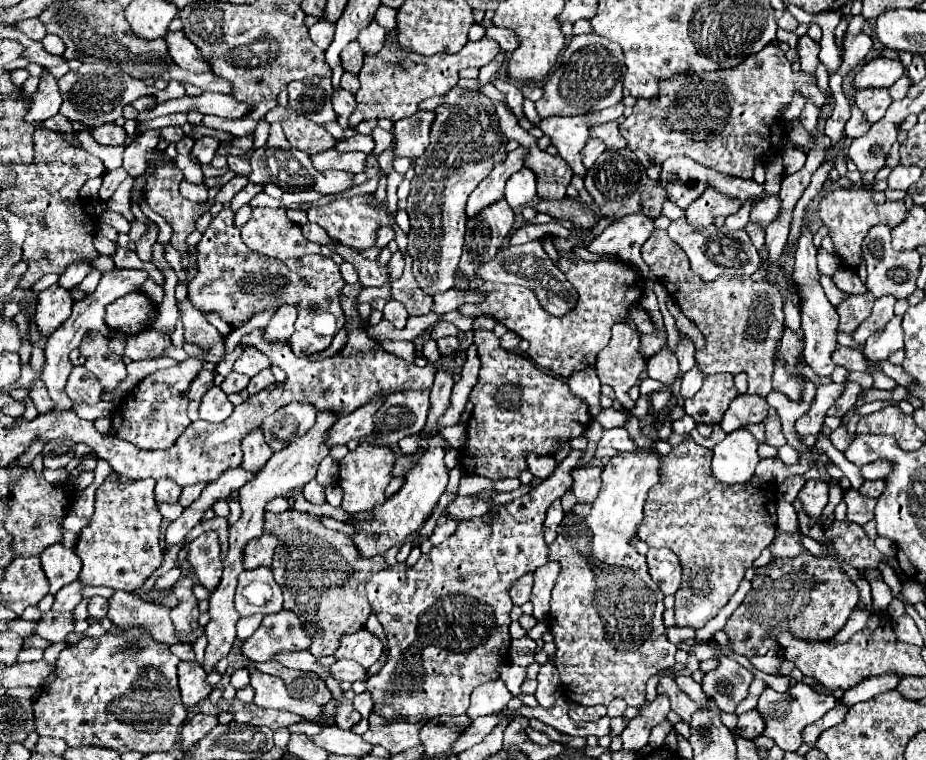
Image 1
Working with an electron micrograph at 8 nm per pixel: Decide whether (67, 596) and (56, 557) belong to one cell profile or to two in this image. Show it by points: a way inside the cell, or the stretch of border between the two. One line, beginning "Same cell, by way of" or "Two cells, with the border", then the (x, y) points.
Two cells, with the border (55, 595), (56, 593), (58, 593), (58, 591), (60, 591), (60, 589), (62, 589), (62, 587), (68, 586), (70, 583), (79, 580)

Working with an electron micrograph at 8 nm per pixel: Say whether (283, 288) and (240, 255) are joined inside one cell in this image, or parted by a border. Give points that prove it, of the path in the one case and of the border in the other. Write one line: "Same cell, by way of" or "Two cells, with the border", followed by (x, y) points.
Same cell, by way of (271, 286), (245, 265)

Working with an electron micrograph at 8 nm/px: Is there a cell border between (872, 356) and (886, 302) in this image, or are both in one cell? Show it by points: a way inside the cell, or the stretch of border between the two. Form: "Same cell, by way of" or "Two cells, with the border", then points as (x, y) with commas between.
Two cells, with the border (864, 344), (874, 333), (876, 333), (876, 331), (878, 331), (878, 329), (881, 329), (882, 327), (884, 327), (884, 325), (887, 325), (895, 316)

